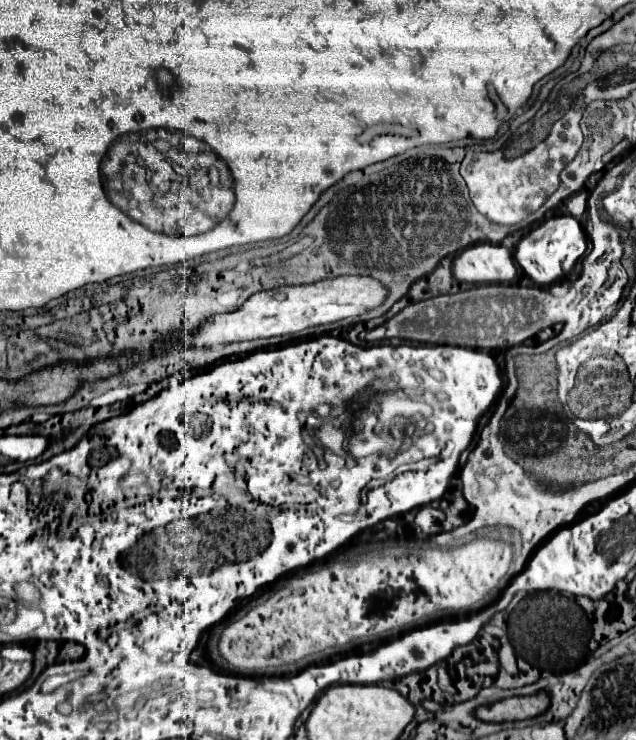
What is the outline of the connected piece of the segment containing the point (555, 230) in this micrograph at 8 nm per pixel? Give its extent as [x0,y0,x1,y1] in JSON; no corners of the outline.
[516,215,586,285]

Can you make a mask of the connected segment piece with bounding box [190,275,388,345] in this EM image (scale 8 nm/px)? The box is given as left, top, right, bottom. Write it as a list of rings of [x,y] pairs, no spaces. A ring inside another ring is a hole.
[[[342,275],[336,279],[322,279],[310,285],[286,285],[272,291],[260,291],[252,295],[238,311],[214,315],[206,321],[192,337],[192,345],[224,345],[232,341],[246,341],[246,339],[260,339],[260,337],[276,337],[298,333],[302,329],[334,323],[340,319],[362,315],[370,309],[376,309],[388,297],[388,289],[380,285],[374,277],[362,275]]]

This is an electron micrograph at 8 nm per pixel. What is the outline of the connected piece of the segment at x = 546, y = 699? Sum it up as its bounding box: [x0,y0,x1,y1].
[476,691,550,721]

